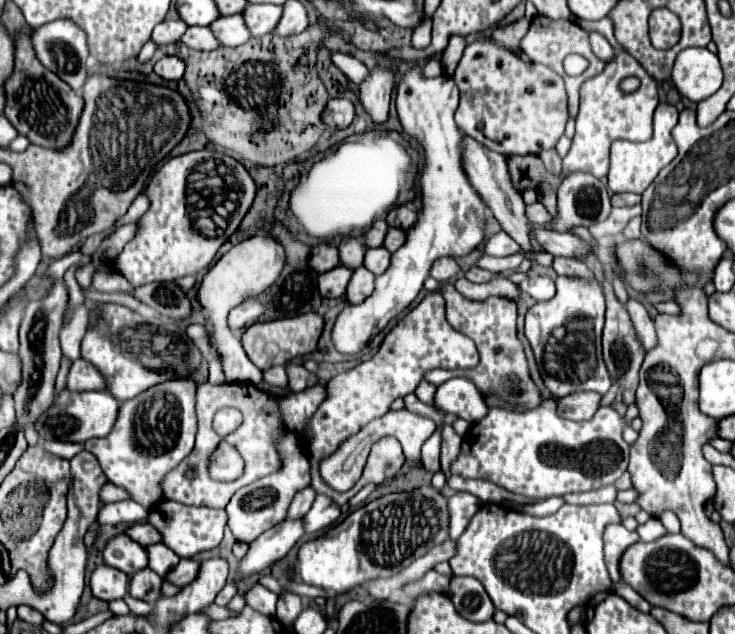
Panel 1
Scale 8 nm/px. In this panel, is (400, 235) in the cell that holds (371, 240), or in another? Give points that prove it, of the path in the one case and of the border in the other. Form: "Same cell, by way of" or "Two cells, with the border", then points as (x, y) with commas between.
Two cells, with the border (383, 245), (389, 227)

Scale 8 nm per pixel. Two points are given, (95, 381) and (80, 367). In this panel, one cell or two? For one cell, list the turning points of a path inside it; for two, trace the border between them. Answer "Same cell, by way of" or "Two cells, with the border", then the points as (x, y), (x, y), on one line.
Same cell, by way of (90, 371)

